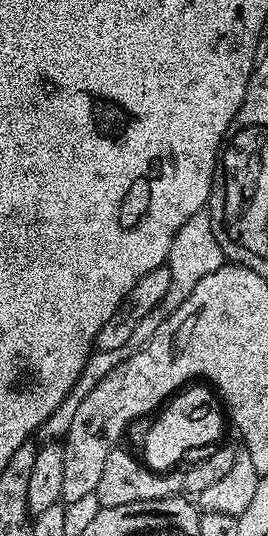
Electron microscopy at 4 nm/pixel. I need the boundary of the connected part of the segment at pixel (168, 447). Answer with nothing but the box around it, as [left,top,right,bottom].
[141,387,225,472]

